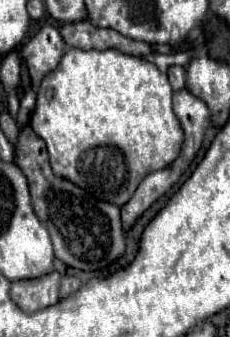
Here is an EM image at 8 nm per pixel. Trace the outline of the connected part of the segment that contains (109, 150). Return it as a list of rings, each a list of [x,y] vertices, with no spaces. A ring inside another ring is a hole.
[[[70,48],[62,56],[58,68],[44,76],[30,118],[30,128],[46,142],[56,176],[74,182],[98,200],[124,206],[146,174],[170,166],[180,154],[184,130],[172,110],[172,96],[174,90],[166,74],[154,64],[116,50],[98,52]]]

